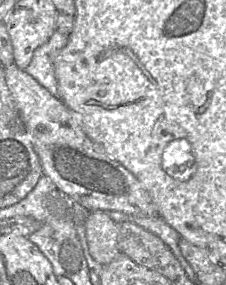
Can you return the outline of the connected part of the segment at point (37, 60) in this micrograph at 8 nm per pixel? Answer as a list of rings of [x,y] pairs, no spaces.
[[[57,31],[50,39],[38,47],[25,71],[53,96],[59,97],[58,83],[55,76],[55,60],[58,53],[65,47],[69,39],[66,34]]]

